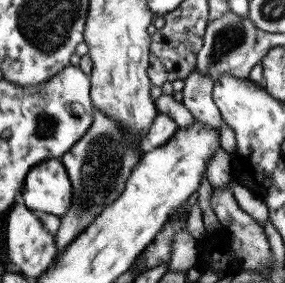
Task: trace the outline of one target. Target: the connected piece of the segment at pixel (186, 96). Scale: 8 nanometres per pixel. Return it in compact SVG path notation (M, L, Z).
M194 68L187 74L183 82L181 103L190 111L193 119L210 128L220 127L223 119L211 96L214 86L213 79L205 77Z

